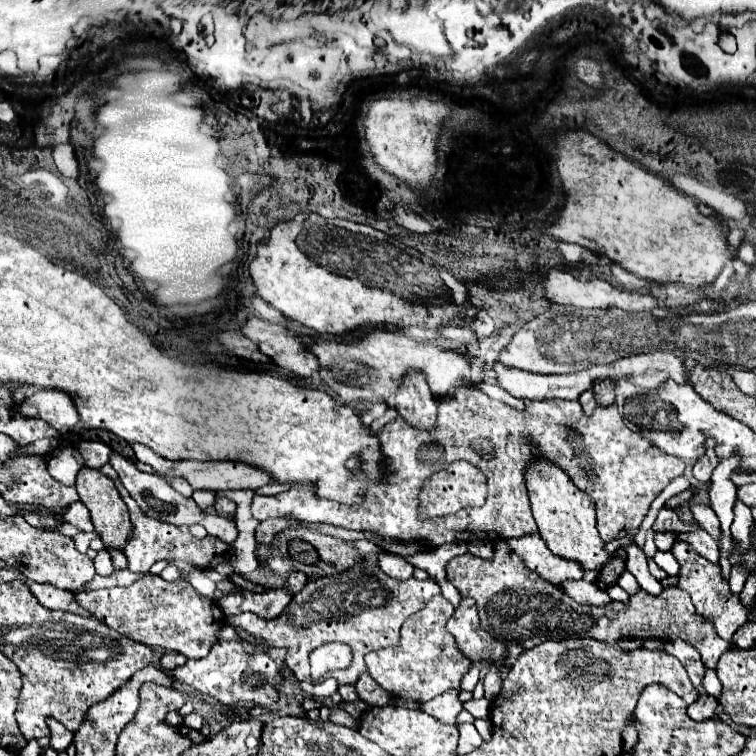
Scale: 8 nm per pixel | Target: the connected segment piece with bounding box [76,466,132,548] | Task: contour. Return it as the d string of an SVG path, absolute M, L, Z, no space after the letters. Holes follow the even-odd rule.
M84 466L76 476L76 490L78 490L78 496L80 496L82 504L90 510L94 530L102 538L104 546L108 546L108 548L124 548L128 536L132 534L132 524L130 524L130 518L128 518L128 508L126 508L122 496L118 494L114 482L108 476L104 476L100 470ZM92 500L98 500L98 502L92 502Z

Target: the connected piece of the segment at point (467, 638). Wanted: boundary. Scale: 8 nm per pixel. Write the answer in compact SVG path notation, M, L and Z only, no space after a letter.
M462 598L460 600L460 606L454 610L446 628L456 638L458 648L472 662L486 660L488 664L500 666L500 660L504 660L506 654L508 654L508 648L502 646L502 642L490 638L490 634L486 634L480 628L478 612L476 612L476 606L474 606L472 598Z

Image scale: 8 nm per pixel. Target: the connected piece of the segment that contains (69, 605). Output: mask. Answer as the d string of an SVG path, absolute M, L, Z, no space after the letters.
M24 580L24 584L28 586L28 590L36 596L36 600L50 608L50 610L66 610L66 612L74 612L80 616L88 616L84 610L78 610L78 606L74 606L74 602L70 602L70 598L74 594L70 594L68 590L60 590L52 584L40 584L34 580Z

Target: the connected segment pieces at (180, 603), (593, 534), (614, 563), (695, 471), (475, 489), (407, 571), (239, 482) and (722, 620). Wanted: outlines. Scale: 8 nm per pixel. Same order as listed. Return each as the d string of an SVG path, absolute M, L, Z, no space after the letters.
M144 576L128 588L80 592L74 596L74 602L112 630L148 646L180 652L186 658L206 656L216 642L216 630L224 624L224 614L218 604L200 598L188 582L166 582L160 576Z
M536 458L524 468L526 488L532 504L532 516L538 522L538 532L554 556L576 560L584 570L592 570L608 560L608 552L602 548L604 542L598 538L596 514L592 498L578 490L568 474L556 468L554 462L546 458Z
M616 550L616 552L614 552L614 558L602 568L602 572L598 574L598 580L596 580L596 584L602 586L602 590L606 590L608 586L616 584L620 572L624 570L624 558L626 558L624 550Z
M706 438L706 442L704 442L706 454L700 456L700 458L696 460L694 468L692 468L692 476L694 476L698 482L702 482L702 484L710 482L712 470L718 466L718 456L716 456L716 452L714 452L714 446L716 446L714 438Z
M458 460L448 464L444 470L432 474L422 492L420 492L420 516L422 518L434 518L450 512L458 512L462 508L470 506L482 506L486 502L486 476L470 462Z
M378 554L378 566L390 574L390 576L396 576L396 578L410 578L412 572L414 572L414 566L402 558L402 556L392 556L392 554Z
M134 444L134 454L140 462L144 464L150 464L154 468L156 474L164 476L164 478L174 478L174 476L182 476L190 482L190 486L194 490L212 490L212 492L218 492L218 490L258 490L266 484L272 482L270 474L266 474L266 470L260 470L256 466L250 466L250 464L244 464L244 462L232 462L232 460L224 460L224 462L218 462L218 460L208 460L208 462L200 462L200 460L168 460L160 454L156 454L154 450L142 446L142 444Z
M676 542L670 550L674 558L680 564L680 574L678 574L678 588L686 590L692 598L692 604L696 610L708 618L712 618L716 632L724 640L732 640L732 634L746 622L746 614L752 610L752 606L744 606L740 602L740 596L730 590L730 584L724 580L720 564L712 564L710 560L702 558L688 542Z

